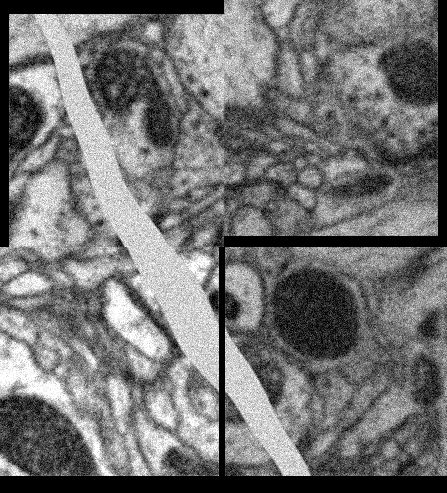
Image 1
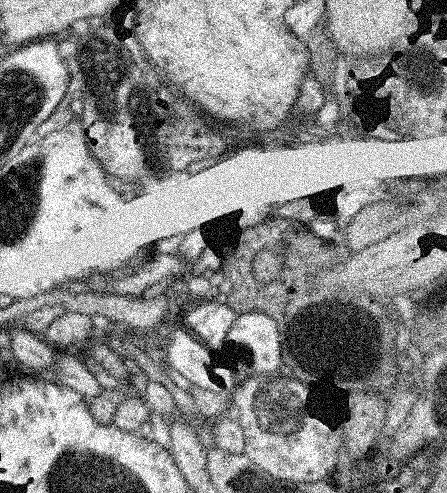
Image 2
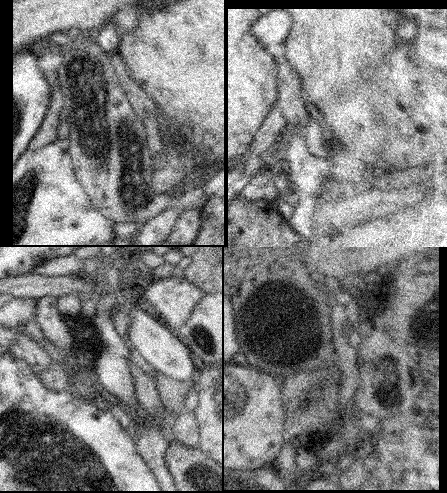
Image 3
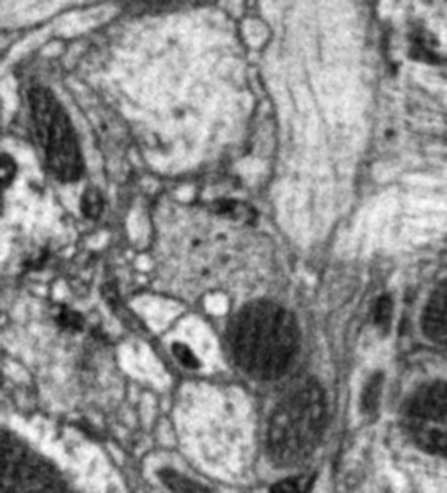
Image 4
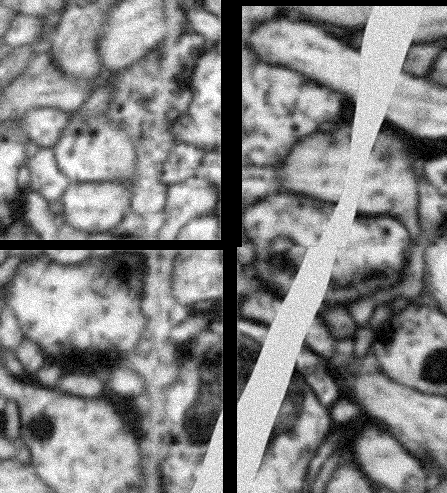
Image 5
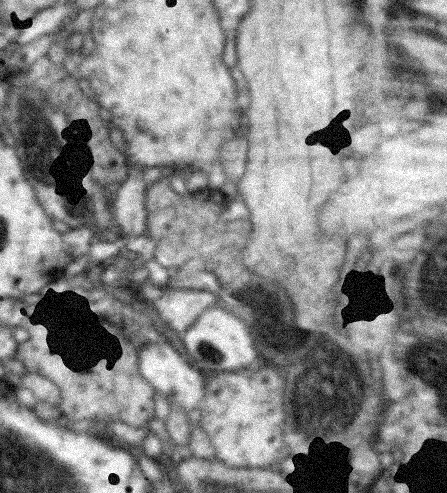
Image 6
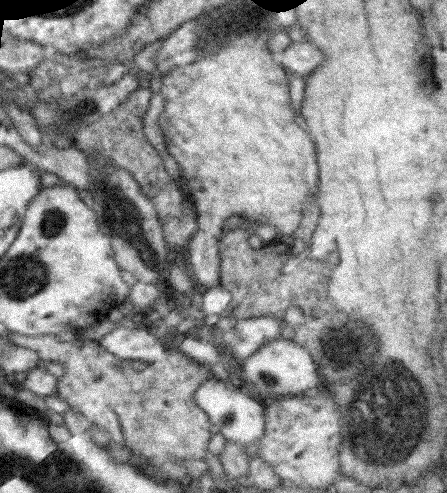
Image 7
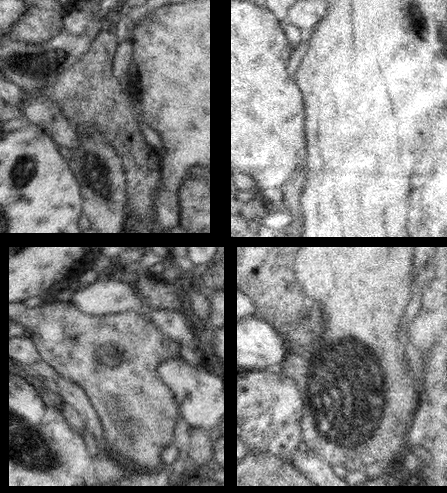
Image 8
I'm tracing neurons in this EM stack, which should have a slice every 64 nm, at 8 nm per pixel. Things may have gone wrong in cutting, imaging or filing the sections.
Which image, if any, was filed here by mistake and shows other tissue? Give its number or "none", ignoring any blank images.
5

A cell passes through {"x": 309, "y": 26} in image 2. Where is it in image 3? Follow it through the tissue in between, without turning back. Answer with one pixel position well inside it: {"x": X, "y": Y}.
{"x": 274, "y": 27}

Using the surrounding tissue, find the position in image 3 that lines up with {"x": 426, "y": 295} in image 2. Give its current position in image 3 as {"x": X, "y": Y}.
{"x": 362, "y": 287}

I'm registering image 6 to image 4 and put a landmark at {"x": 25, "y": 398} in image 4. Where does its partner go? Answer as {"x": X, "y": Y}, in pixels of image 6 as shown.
{"x": 47, "y": 404}

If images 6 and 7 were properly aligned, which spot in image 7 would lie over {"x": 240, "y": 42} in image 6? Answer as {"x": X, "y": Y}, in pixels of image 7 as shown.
{"x": 305, "y": 96}

